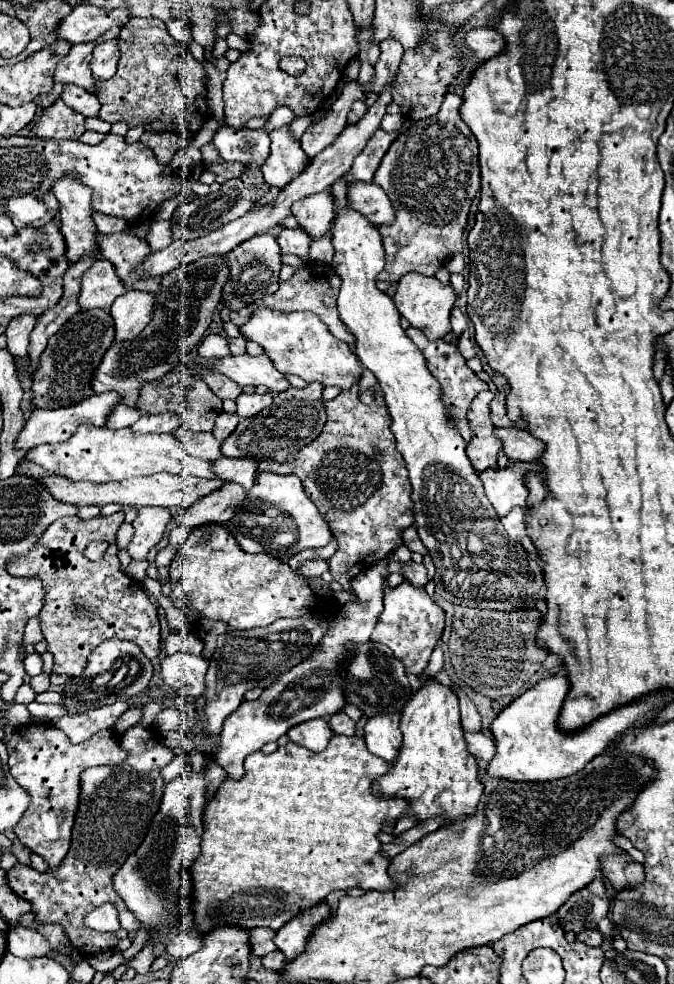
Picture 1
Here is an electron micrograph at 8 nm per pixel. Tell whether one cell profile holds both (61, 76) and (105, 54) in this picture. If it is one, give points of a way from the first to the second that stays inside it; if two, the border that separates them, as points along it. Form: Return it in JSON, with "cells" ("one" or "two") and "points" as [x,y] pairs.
{"cells":"two","points":[[95,81],[90,69],[90,61],[93,57],[93,50],[97,46],[100,46],[102,43],[107,43],[111,40],[118,40]]}

